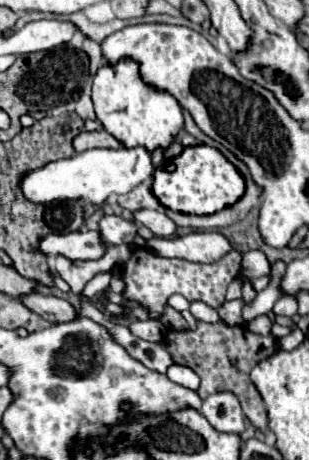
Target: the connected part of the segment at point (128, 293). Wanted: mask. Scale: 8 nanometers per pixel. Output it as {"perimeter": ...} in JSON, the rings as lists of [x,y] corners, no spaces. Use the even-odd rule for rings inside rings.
{"perimeter":[[[135,248],[127,264],[123,264],[123,280],[127,284],[123,298],[145,304],[151,310],[151,316],[161,314],[171,294],[183,294],[189,302],[201,300],[211,308],[219,308],[225,302],[225,292],[229,282],[237,278],[239,272],[241,272],[241,254],[237,250],[231,250],[229,254],[225,254],[221,260],[213,264],[195,264],[187,260],[177,260],[177,258],[173,260],[159,258],[157,254],[151,254],[145,248]]]}

